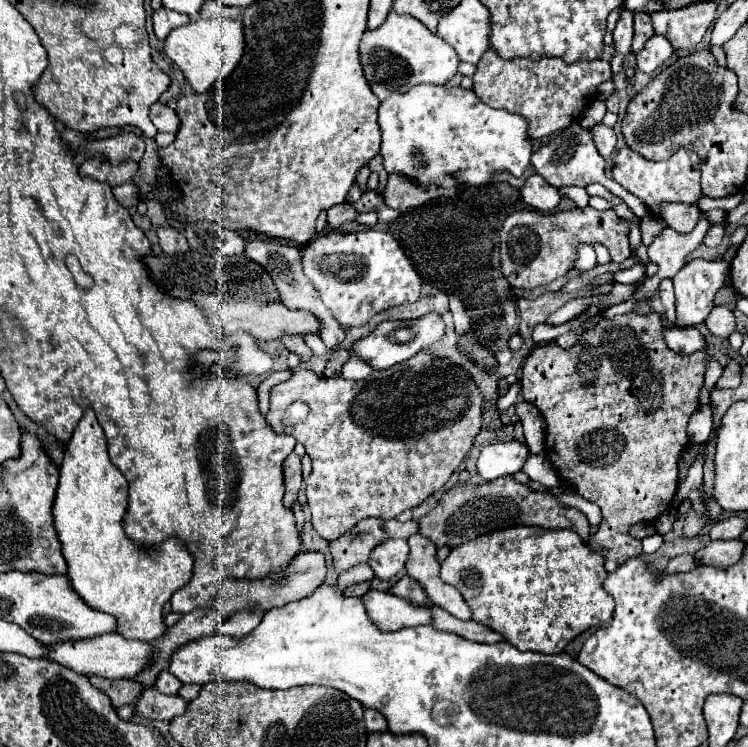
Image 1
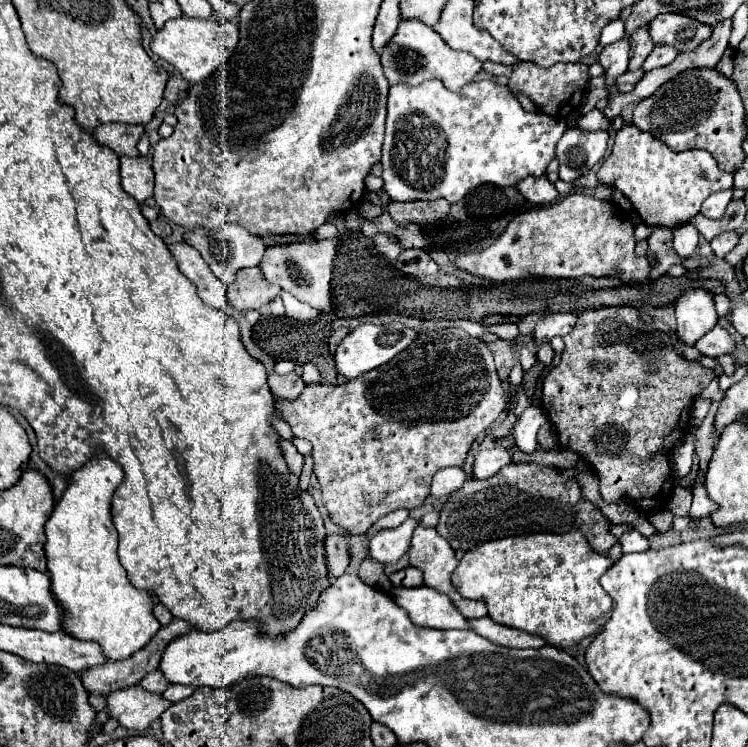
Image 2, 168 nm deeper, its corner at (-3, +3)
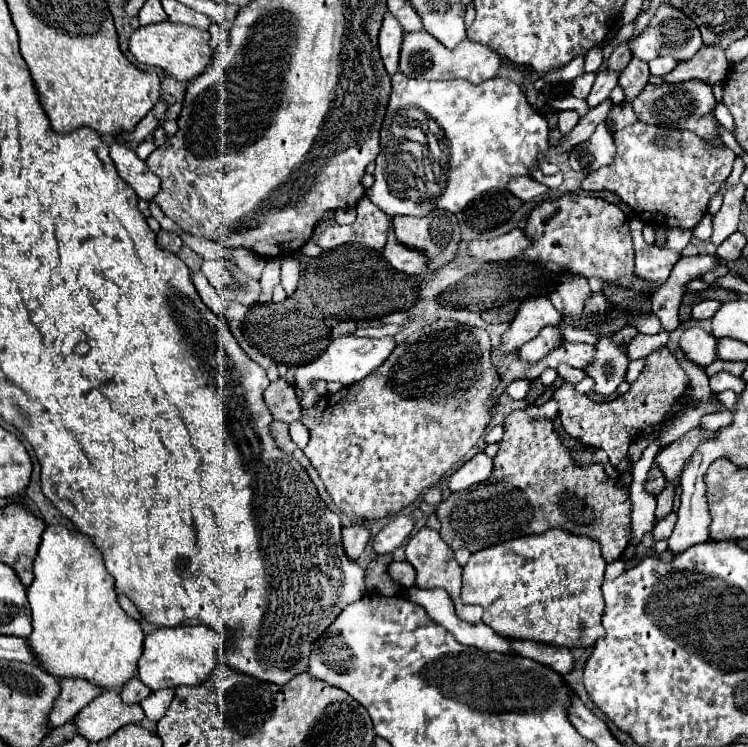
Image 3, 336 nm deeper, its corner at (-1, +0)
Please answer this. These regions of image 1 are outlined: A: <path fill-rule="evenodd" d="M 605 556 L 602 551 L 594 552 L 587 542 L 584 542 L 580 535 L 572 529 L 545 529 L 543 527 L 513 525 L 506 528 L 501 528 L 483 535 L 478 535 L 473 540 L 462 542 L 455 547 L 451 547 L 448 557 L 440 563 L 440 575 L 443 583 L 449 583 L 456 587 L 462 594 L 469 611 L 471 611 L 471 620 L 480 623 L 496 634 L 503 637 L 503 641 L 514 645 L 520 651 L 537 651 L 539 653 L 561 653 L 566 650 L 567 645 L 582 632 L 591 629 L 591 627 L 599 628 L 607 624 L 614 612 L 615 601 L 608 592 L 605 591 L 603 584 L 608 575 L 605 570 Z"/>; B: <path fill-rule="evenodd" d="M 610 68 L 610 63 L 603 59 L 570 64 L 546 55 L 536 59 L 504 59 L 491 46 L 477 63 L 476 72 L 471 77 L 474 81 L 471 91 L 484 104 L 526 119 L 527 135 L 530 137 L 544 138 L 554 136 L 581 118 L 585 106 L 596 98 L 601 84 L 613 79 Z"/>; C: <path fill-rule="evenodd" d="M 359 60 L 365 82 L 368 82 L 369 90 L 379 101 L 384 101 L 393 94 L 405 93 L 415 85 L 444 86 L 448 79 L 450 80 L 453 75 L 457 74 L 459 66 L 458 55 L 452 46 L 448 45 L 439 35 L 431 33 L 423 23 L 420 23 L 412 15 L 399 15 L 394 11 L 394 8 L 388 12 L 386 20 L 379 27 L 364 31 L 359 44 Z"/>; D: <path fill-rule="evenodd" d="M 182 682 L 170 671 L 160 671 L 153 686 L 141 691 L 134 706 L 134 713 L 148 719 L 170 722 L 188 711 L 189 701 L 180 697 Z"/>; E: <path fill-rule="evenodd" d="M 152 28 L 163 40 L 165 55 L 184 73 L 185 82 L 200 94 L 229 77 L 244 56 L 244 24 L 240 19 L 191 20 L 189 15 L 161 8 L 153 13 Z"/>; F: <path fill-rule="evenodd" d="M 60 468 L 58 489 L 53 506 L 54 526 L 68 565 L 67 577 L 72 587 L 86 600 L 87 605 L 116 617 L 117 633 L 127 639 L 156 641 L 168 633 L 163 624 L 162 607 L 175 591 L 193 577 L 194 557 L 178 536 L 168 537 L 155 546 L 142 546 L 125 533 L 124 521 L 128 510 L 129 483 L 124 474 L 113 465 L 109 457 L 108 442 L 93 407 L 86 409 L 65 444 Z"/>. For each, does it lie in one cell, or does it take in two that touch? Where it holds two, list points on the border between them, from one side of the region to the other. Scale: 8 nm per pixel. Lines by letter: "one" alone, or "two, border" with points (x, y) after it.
A: one
B: one
C: one
D: two, border (153, 685), (163, 694), (179, 694)
E: two, border (191, 21), (174, 28), (165, 37), (165, 40)
F: one

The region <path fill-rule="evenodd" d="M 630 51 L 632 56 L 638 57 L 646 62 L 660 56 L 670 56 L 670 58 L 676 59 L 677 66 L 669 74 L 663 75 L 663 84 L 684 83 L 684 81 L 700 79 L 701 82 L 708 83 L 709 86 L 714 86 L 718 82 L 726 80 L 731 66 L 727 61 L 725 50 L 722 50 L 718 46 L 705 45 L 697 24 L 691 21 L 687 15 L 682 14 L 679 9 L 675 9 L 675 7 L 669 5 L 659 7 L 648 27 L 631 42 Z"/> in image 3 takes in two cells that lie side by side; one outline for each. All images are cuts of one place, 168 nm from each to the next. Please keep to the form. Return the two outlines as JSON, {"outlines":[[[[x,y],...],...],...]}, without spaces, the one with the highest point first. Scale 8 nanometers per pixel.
{"outlines":[[[[663,5],[659,7],[648,27],[631,42],[630,51],[632,56],[646,62],[660,56],[670,56],[677,62],[684,62],[692,59],[703,44],[702,34],[694,21],[691,21],[687,15],[682,14],[679,9]]],[[[703,44],[692,59],[677,62],[677,66],[669,74],[663,75],[663,84],[700,79],[701,82],[714,86],[726,80],[730,66],[725,50]]]]}

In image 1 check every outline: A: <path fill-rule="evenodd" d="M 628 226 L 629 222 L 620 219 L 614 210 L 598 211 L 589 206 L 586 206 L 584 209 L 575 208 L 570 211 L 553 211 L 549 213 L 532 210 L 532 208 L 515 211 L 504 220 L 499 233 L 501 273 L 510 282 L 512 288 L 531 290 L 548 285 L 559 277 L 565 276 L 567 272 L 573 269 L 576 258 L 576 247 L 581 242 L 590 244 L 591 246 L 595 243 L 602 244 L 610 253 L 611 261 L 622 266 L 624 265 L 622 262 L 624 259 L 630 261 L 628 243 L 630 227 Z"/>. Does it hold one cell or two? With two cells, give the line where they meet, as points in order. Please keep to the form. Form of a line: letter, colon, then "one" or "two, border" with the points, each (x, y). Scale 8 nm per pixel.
A: one

